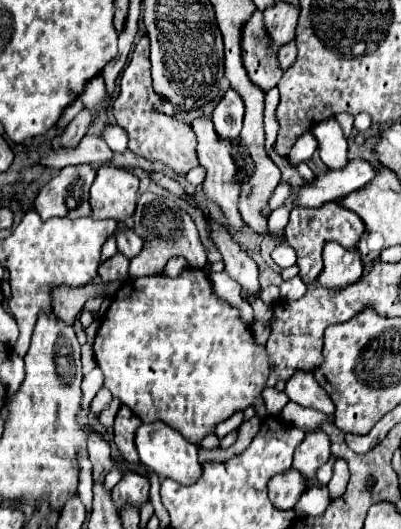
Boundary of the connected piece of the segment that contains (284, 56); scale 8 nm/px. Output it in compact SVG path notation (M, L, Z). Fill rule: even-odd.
M287 43L287 45L283 45L283 47L279 49L279 53L277 53L279 67L281 67L283 71L289 69L291 63L295 61L295 55L297 55L297 47L295 47L295 43Z

